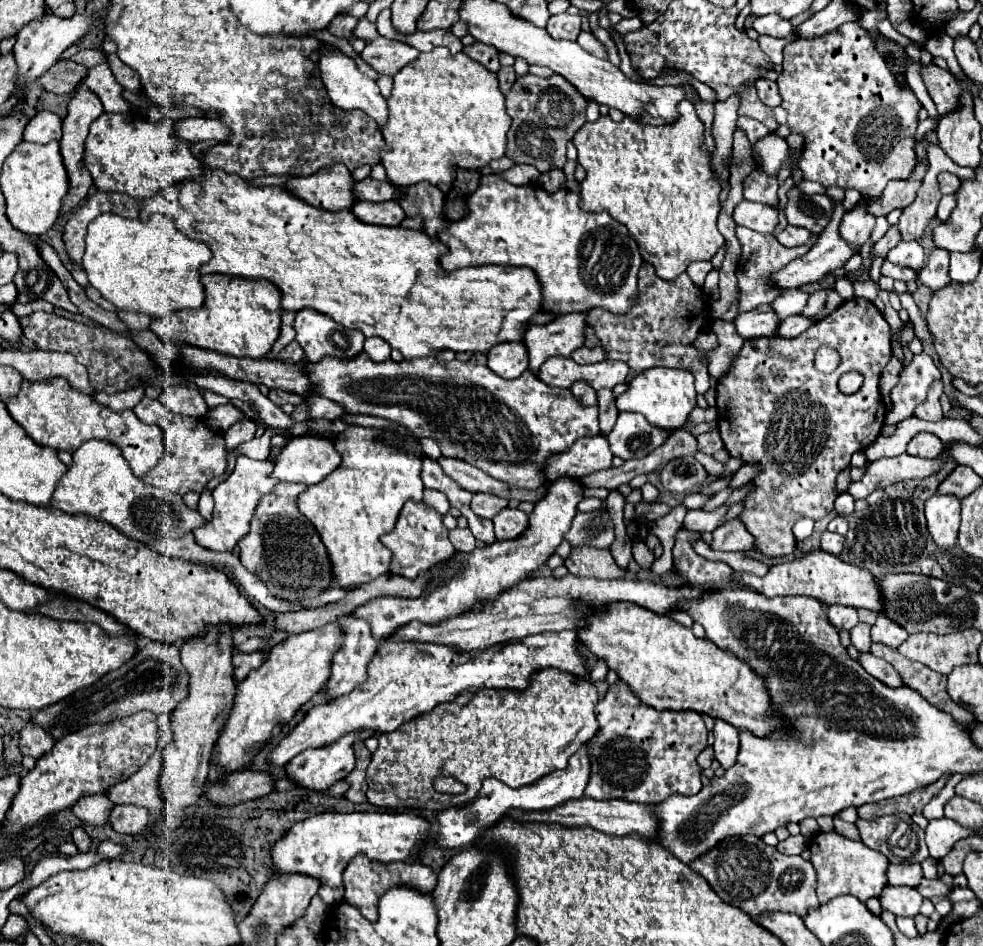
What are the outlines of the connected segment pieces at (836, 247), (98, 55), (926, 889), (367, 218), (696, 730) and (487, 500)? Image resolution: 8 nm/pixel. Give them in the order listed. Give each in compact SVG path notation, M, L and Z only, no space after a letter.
M835 200L835 202L833 202L833 216L831 216L829 224L827 224L827 228L819 234L819 240L817 240L815 248L811 248L805 256L801 256L801 258L797 258L797 260L793 260L793 262L789 262L789 264L787 264L785 268L781 268L779 272L771 274L771 278L769 278L771 284L775 284L775 286L781 288L781 290L803 288L805 284L819 282L825 274L829 274L829 272L841 268L841 266L853 256L851 248L847 248L847 244L843 244L843 240L839 240L839 226L845 212L842 203Z
M81 50L79 54L73 56L73 60L83 64L83 66L87 66L87 68L93 68L93 66L105 62L107 58L105 58L105 54L101 50Z
M923 878L923 884L919 884L917 890L919 890L919 894L923 898L931 898L931 896L947 896L953 890L953 886L945 884L943 880L927 880L927 878Z
M355 202L355 206L351 208L355 212L355 216L361 222L367 224L379 224L379 226L399 226L405 218L403 208L397 202Z
M615 682L597 704L599 734L591 744L591 778L585 796L593 800L619 798L657 804L673 794L691 796L701 790L697 756L707 748L707 728L697 712L659 712L645 706L627 684Z
M473 494L471 510L481 518L493 518L499 510L507 508L507 500L493 494Z

